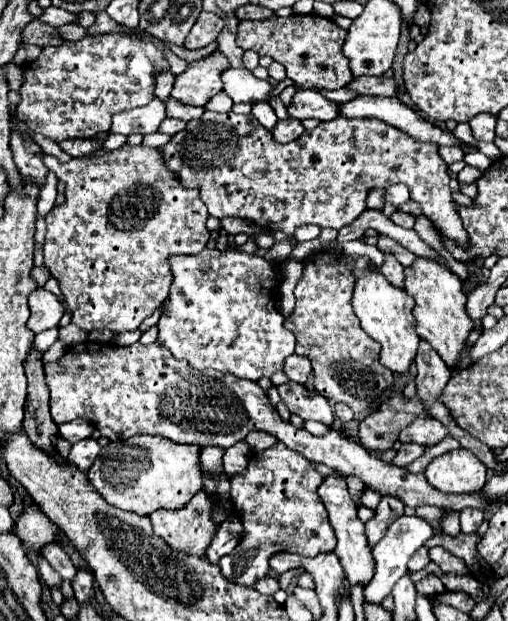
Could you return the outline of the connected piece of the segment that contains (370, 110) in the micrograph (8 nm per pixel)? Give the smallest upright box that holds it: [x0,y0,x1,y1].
[339,95,461,147]

